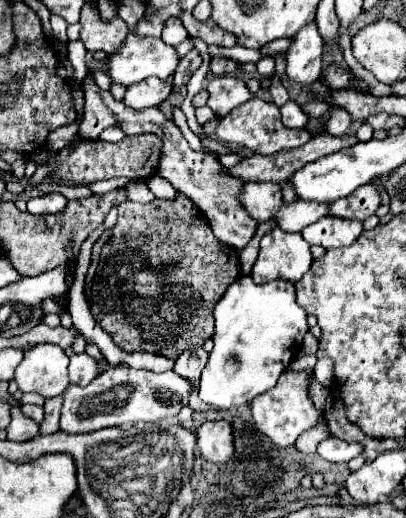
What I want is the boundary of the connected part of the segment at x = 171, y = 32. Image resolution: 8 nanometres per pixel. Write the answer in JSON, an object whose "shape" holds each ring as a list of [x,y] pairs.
{"shape":[[[169,18],[169,20],[165,22],[165,28],[163,28],[163,36],[161,36],[161,40],[163,40],[165,44],[177,46],[177,44],[181,44],[187,36],[189,36],[189,34],[185,32],[181,20],[177,20],[177,18]]]}

